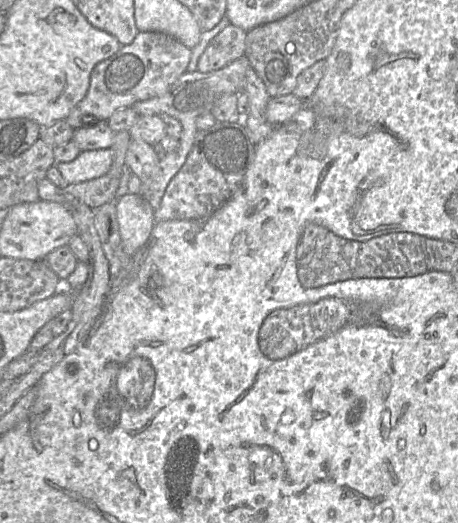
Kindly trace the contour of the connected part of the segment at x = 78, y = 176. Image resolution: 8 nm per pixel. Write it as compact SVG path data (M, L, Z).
M106 148L83 151L73 161L55 165L67 184L75 184L107 174L112 163L112 150Z

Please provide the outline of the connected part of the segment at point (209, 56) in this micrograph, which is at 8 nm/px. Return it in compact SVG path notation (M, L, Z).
M228 24L207 45L200 56L197 71L207 73L224 68L245 54L247 32Z

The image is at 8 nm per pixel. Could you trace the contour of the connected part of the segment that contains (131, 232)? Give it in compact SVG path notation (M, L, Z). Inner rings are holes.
M127 194L116 200L120 236L126 254L133 256L150 237L155 224L154 209L139 194Z

